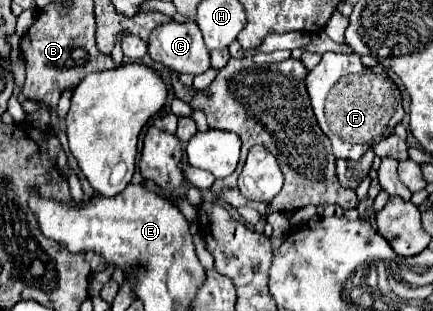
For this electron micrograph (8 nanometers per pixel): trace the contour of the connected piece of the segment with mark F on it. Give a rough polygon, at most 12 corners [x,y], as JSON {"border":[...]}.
{"border":[[358,54],[308,74],[334,156],[358,160],[406,114],[394,80]]}

